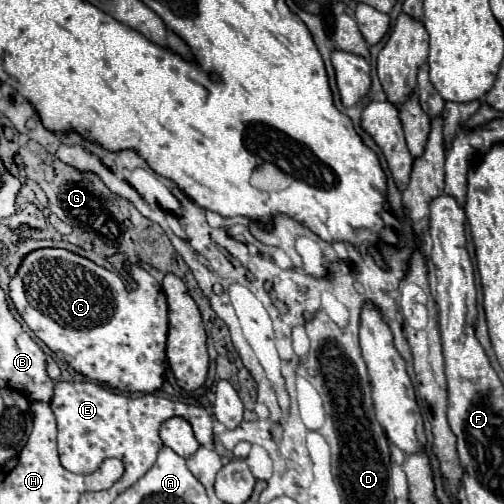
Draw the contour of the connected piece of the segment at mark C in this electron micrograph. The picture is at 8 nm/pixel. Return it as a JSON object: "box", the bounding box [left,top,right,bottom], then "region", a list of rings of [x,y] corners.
{"box":[9,248,169,392],"region":[[[43,248],[25,256],[17,276],[9,284],[11,300],[27,326],[41,338],[59,360],[67,362],[75,372],[103,382],[121,392],[155,392],[163,386],[169,370],[165,346],[167,346],[167,298],[157,282],[155,300],[139,296],[139,292],[127,290],[119,274],[97,266],[95,262],[81,258],[69,250]]]}

